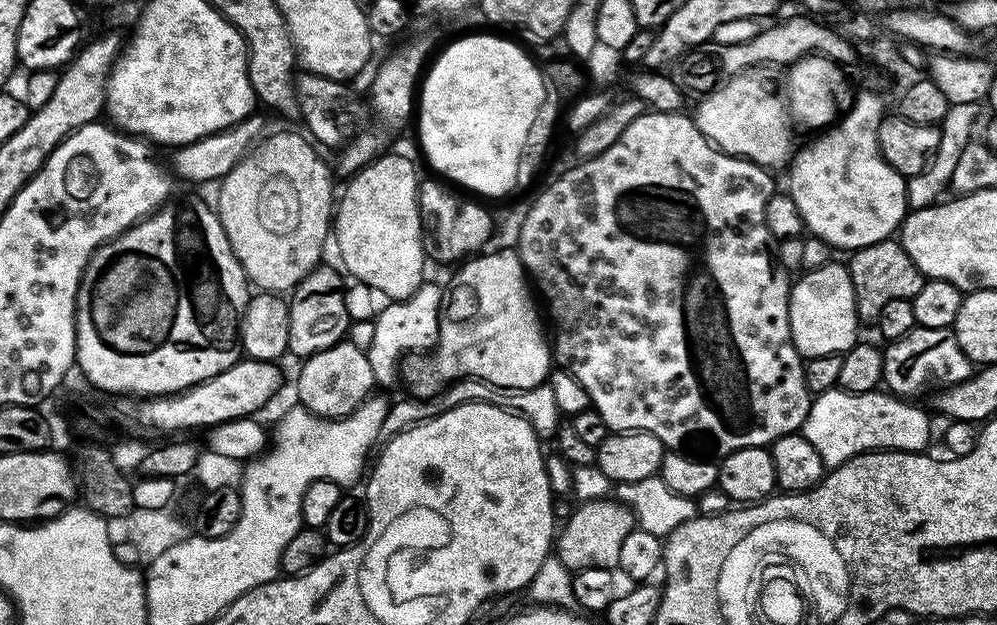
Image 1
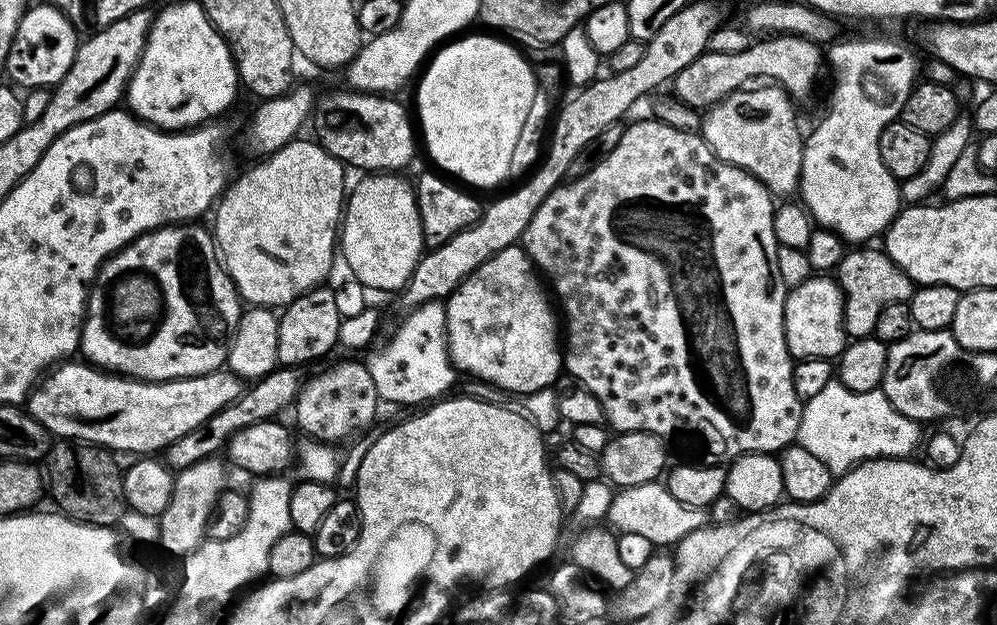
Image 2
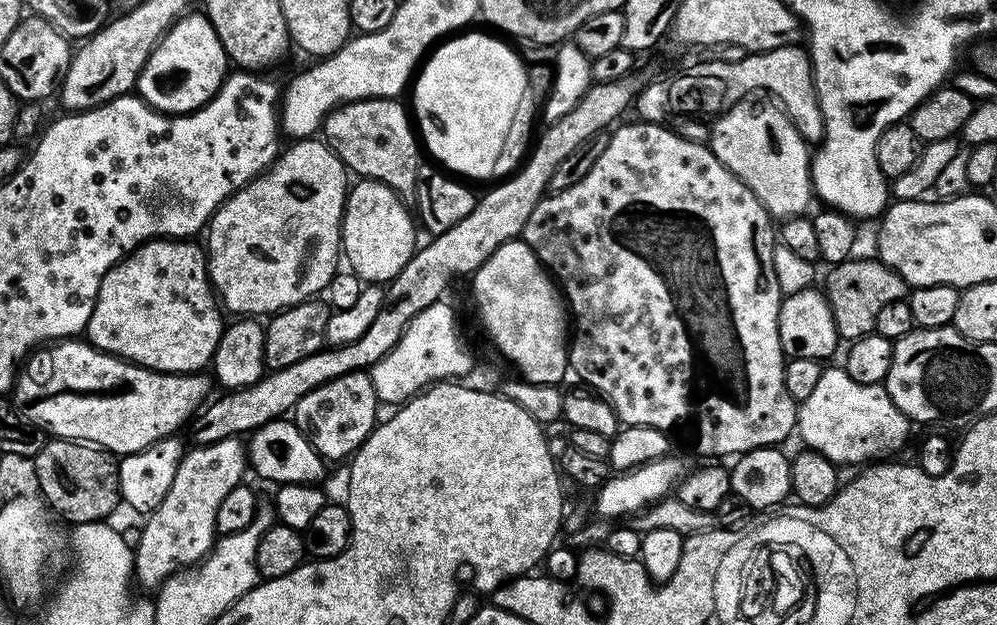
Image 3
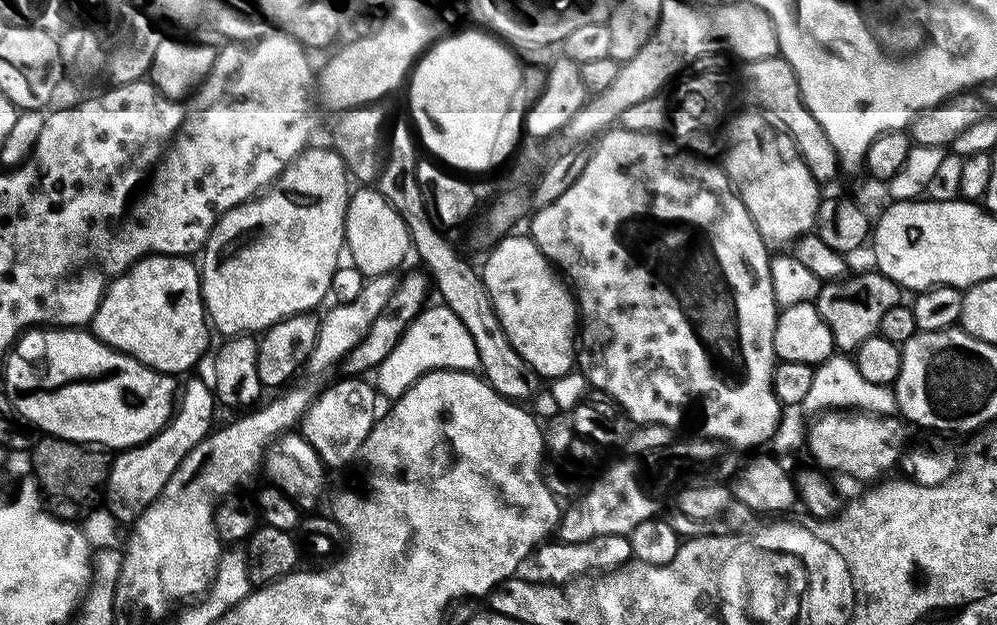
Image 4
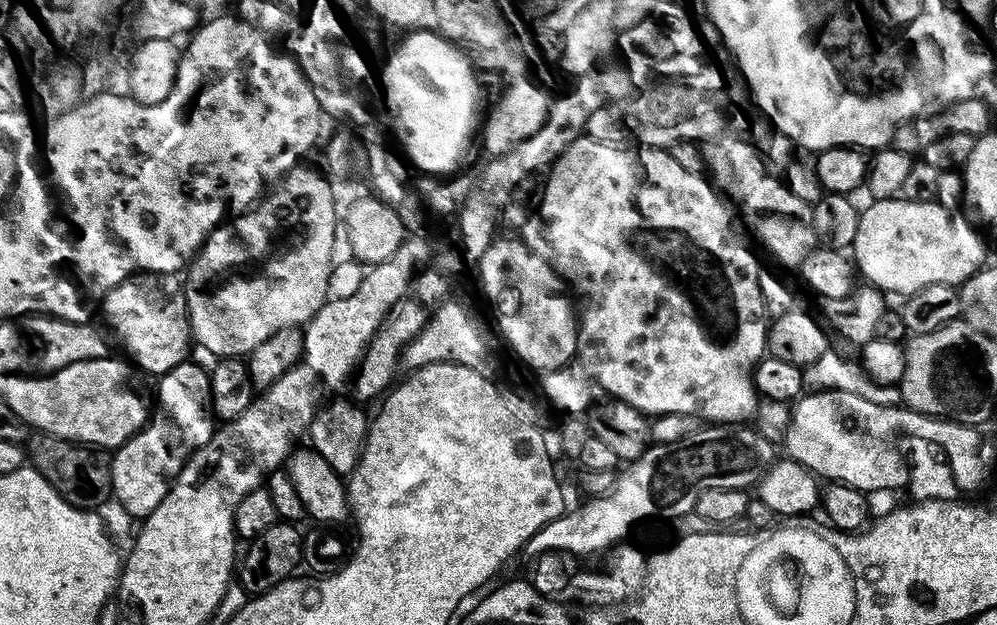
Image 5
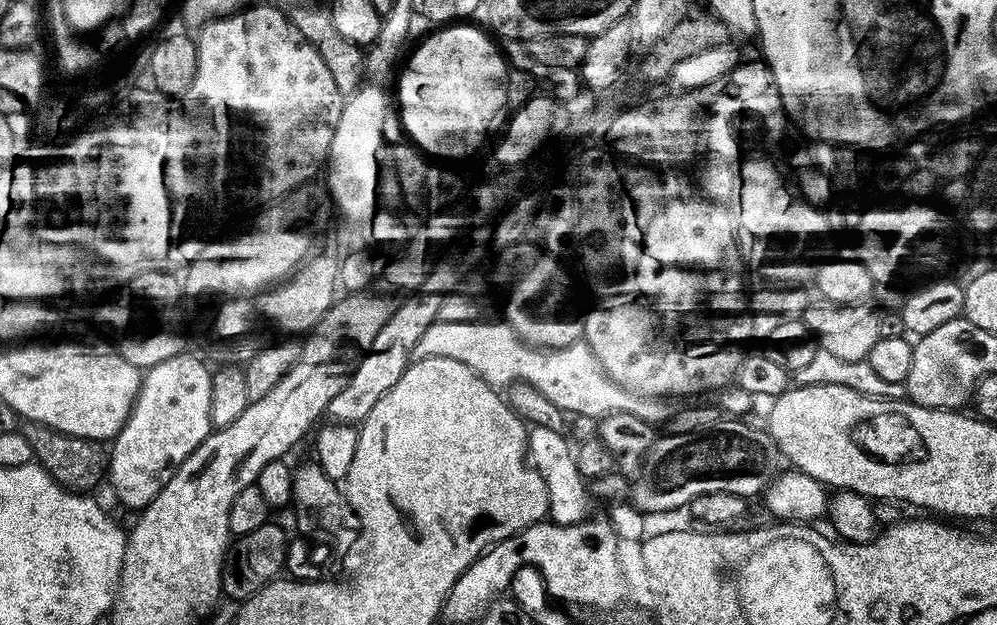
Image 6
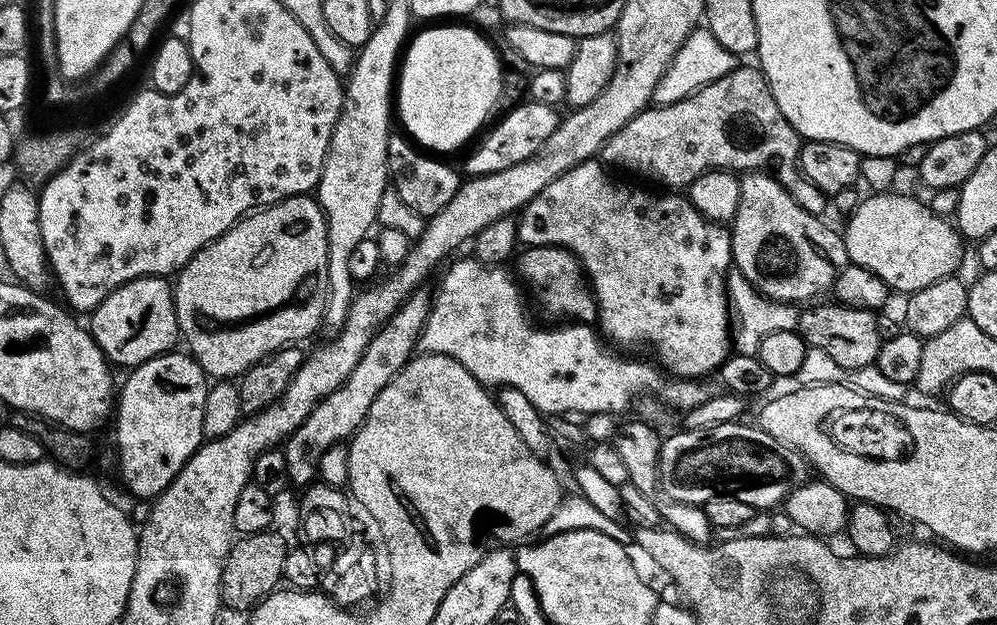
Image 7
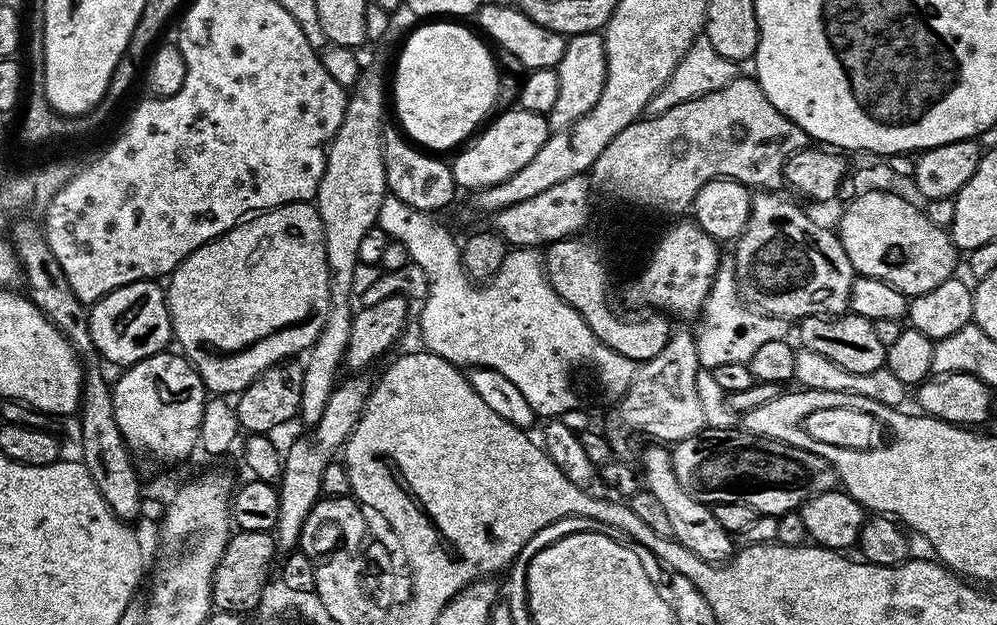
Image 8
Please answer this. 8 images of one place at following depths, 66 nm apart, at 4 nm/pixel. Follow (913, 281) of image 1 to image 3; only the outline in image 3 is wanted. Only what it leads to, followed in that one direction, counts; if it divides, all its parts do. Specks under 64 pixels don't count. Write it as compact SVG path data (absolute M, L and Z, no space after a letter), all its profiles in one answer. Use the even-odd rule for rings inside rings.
M859 256L844 260L833 265L830 269L830 290L828 289L829 304L836 314L837 329L860 328L856 330L872 330L875 326L878 311L890 302L903 300L908 294L908 285L892 268L888 268L879 259L858 258Z

